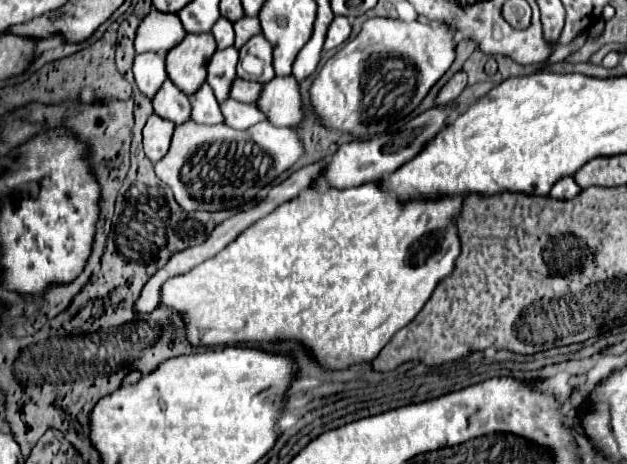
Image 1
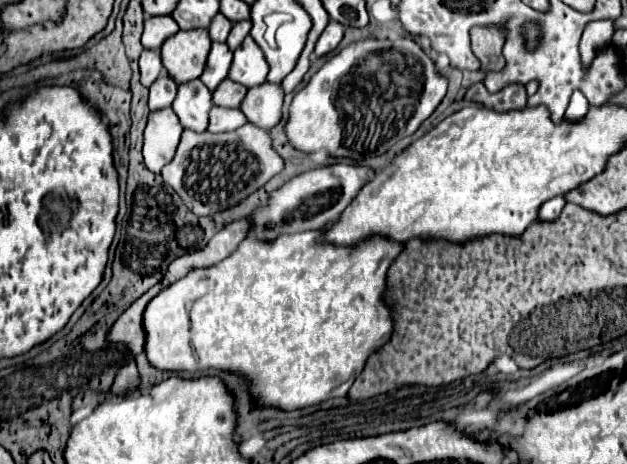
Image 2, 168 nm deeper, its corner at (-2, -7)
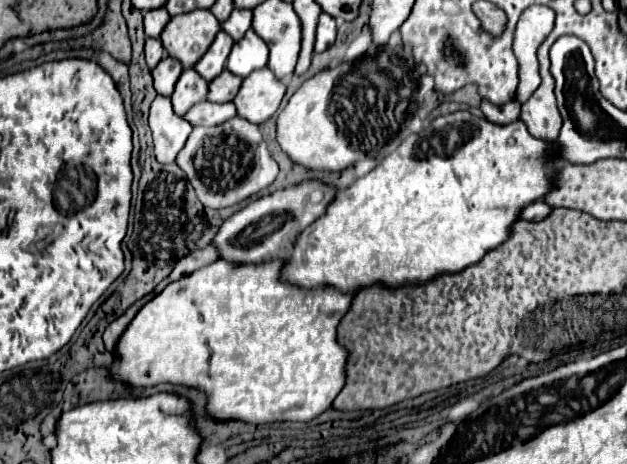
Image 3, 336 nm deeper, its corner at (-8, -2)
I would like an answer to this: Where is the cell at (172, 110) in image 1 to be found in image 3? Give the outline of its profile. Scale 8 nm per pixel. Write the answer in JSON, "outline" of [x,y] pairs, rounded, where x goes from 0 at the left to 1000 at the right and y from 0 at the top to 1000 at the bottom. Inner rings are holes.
{"outline":[[[262,123],[255,127],[252,144],[242,149],[242,166],[246,166],[246,192],[252,196],[252,205],[265,205],[271,209],[278,196],[278,183],[290,157],[290,136],[278,123]]]}

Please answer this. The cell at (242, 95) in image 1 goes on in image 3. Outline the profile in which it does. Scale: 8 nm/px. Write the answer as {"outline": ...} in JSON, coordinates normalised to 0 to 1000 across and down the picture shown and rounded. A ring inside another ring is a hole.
{"outline":[[[360,149],[332,179],[332,205],[329,213],[335,213],[338,222],[364,222],[376,209],[376,196],[383,192],[386,170],[380,162],[364,157]]]}

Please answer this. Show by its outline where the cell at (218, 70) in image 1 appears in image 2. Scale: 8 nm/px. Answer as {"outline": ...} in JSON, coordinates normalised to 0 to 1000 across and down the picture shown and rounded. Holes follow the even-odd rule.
{"outline":[[[338,95],[325,159],[319,164],[319,172],[335,190],[335,198],[341,198],[348,190],[348,181],[364,168],[370,142],[370,112],[360,95]]]}

